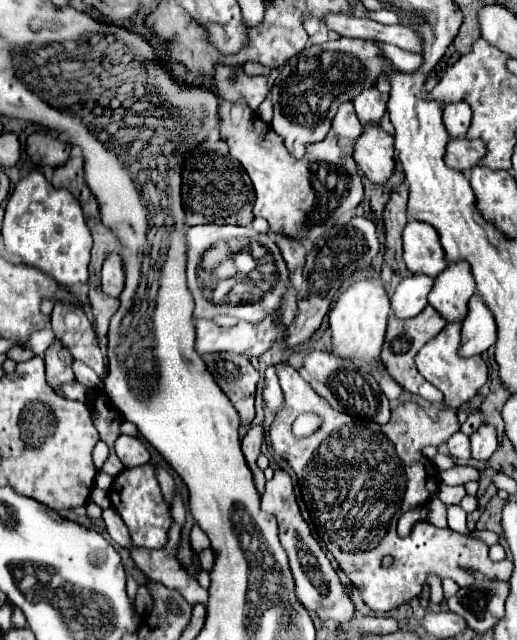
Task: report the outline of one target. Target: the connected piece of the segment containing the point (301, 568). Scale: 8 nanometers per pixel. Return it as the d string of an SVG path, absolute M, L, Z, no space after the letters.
M276 471L274 477L266 483L266 493L262 497L262 511L272 513L278 521L280 541L288 553L298 603L302 603L302 607L306 607L308 611L314 611L324 623L330 623L330 621L332 623L344 623L344 621L354 619L356 607L350 601L350 597L346 595L346 587L338 581L338 575L336 575L334 567L330 565L330 561L326 559L324 549L312 537L310 527L302 519L298 503L296 503L296 495L294 495L292 479L286 471Z

